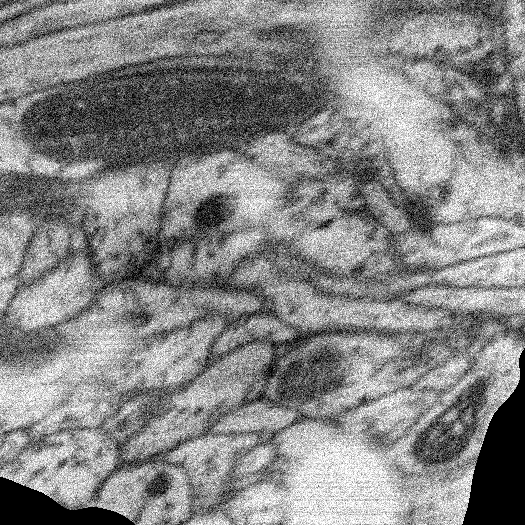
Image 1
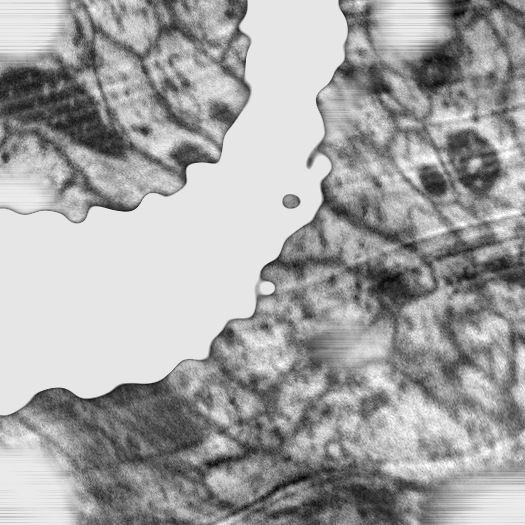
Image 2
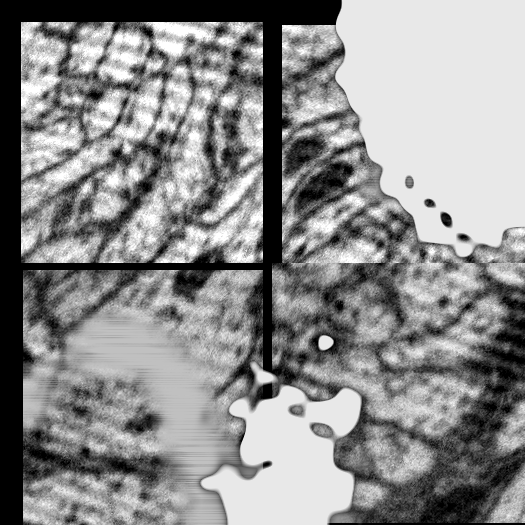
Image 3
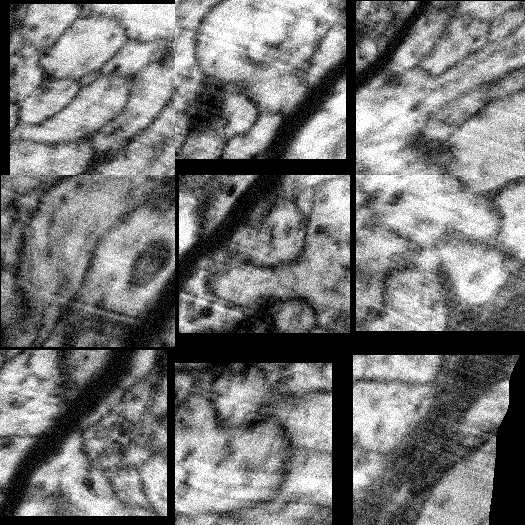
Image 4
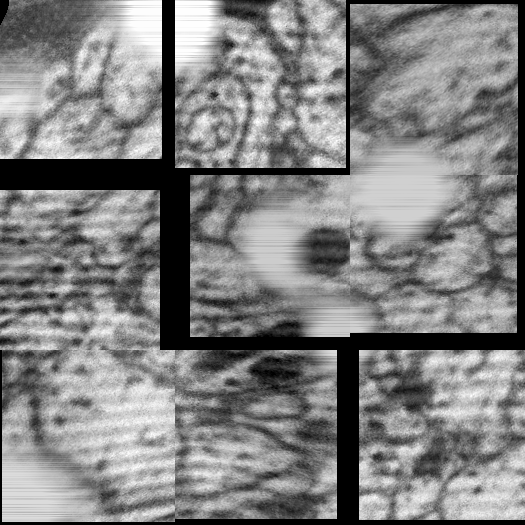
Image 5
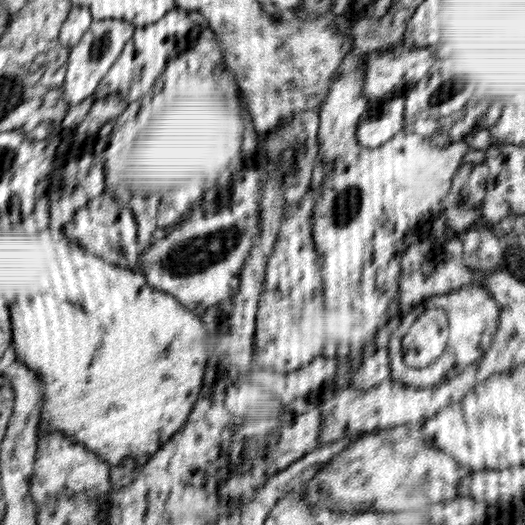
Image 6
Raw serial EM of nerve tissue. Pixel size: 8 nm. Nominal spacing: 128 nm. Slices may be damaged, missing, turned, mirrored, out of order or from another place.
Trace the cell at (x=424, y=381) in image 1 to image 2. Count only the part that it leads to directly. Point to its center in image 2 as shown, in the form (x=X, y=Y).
(x=471, y=231)

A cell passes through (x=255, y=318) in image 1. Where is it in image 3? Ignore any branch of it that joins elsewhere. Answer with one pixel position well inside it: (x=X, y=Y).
(x=229, y=195)

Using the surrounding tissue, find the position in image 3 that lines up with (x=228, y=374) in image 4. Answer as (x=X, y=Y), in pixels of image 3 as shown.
(x=326, y=357)

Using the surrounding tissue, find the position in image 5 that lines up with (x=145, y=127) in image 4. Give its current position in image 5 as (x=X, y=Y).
(x=369, y=465)

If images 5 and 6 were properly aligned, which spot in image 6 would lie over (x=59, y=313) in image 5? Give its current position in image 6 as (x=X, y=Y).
(x=221, y=429)

